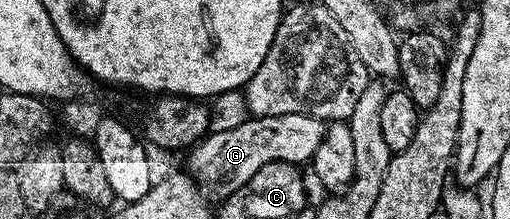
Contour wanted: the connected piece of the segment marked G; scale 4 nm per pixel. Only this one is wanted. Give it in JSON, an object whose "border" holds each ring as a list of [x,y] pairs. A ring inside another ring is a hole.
{"border":[[[301,113],[249,117],[233,129],[214,130],[201,139],[190,150],[185,167],[198,184],[212,187],[220,191],[220,196],[226,197],[241,189],[257,169],[270,163],[310,164],[326,135],[327,126],[324,120]]]}

